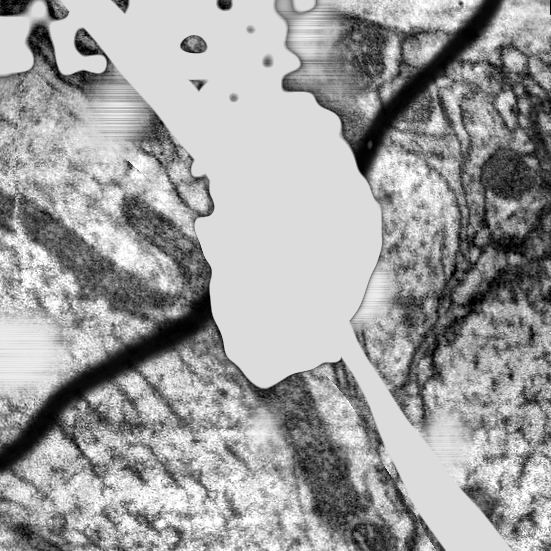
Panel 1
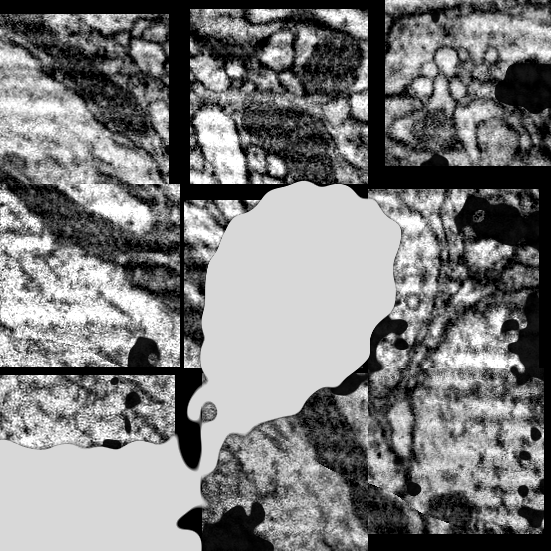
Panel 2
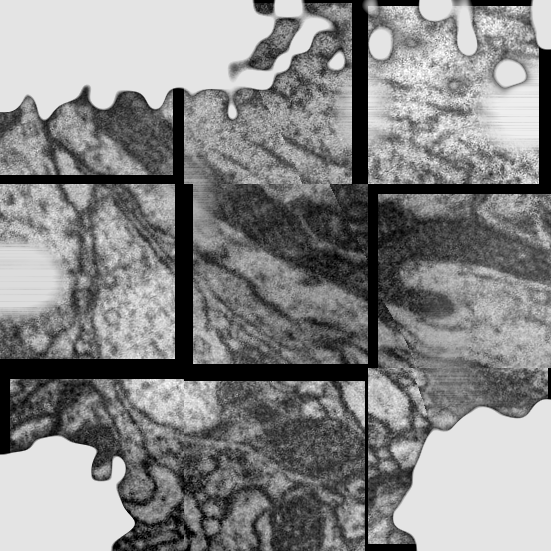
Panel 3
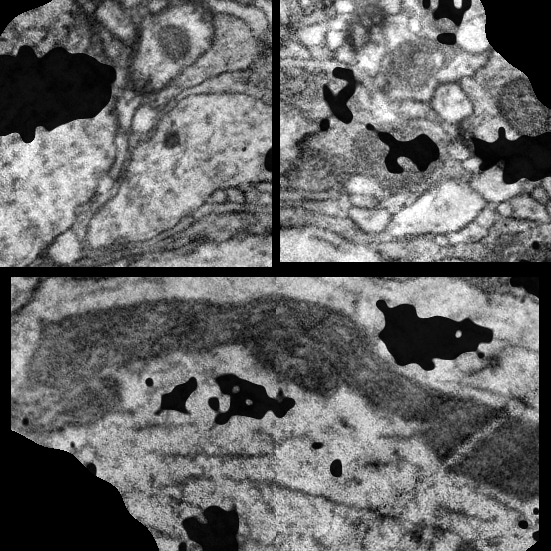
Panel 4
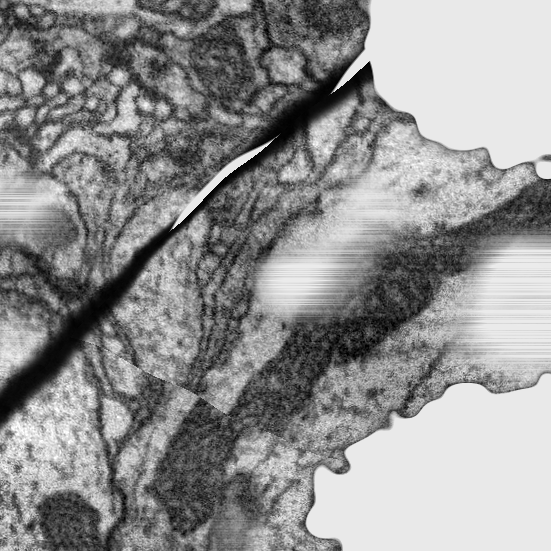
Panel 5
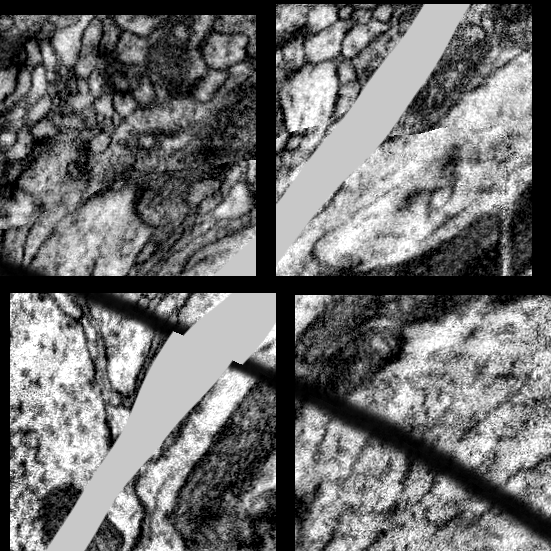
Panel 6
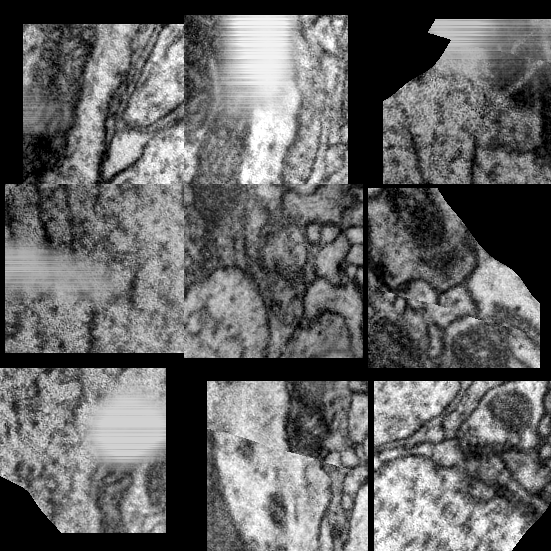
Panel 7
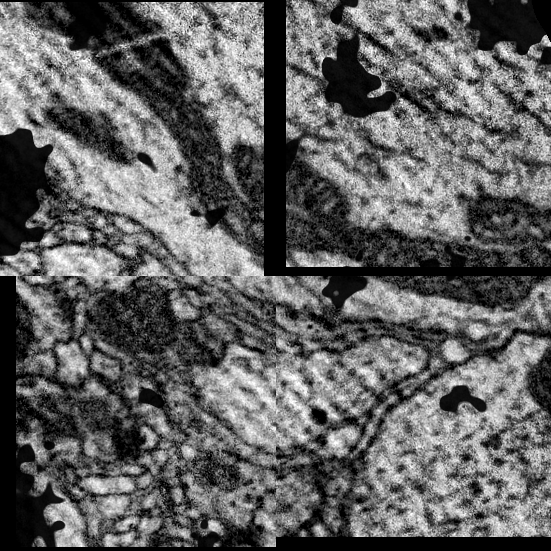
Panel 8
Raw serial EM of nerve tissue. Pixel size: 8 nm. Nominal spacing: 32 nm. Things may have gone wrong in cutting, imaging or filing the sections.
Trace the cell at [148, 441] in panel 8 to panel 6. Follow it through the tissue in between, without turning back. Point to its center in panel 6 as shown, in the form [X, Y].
[122, 103]

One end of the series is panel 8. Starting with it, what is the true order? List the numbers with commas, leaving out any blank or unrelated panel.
8, 6, 4, 5, 7, 3, 2, 1

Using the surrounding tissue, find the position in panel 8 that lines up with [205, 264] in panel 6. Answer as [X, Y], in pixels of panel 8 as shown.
[253, 279]

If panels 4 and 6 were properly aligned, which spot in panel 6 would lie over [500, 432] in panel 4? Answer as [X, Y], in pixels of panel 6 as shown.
[515, 214]

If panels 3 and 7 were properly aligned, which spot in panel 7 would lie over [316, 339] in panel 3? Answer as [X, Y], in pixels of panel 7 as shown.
[306, 63]

